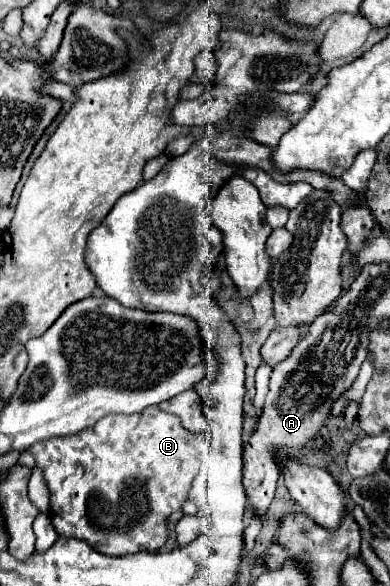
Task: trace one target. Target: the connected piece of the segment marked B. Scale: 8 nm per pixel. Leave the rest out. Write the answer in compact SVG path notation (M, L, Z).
M149 406L137 414L113 414L101 418L95 426L73 436L51 438L31 446L37 466L43 470L51 490L51 522L57 534L89 542L107 556L125 556L133 552L157 552L167 540L167 518L187 500L191 484L199 472L197 446L201 436L185 430L175 414Z

